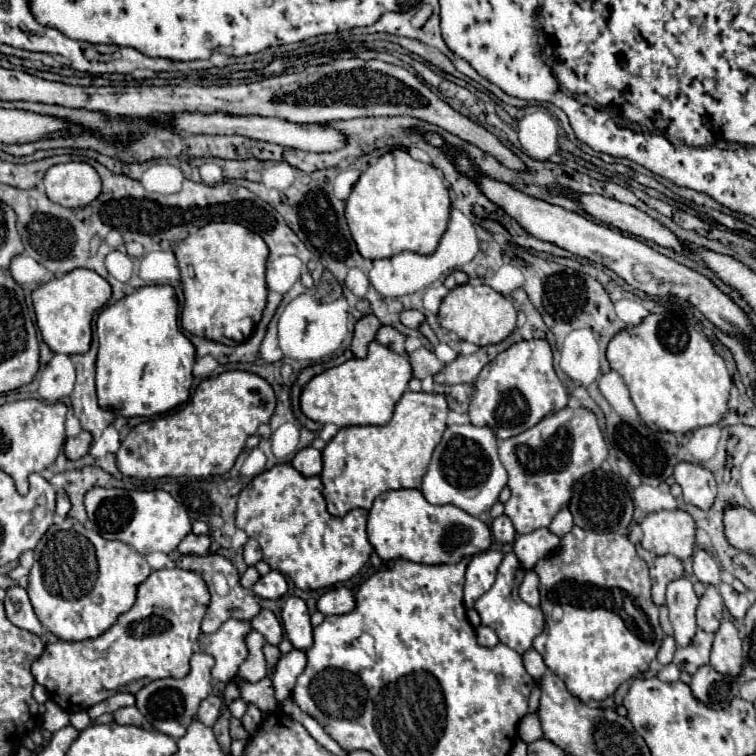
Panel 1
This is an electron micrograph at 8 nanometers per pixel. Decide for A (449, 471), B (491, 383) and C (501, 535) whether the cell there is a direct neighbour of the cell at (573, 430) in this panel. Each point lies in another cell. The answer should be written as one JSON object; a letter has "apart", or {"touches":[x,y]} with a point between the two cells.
{"A":{"touches":[502,463]},"B":{"touches":[533,424]},"C":{"touches":[512,522]}}

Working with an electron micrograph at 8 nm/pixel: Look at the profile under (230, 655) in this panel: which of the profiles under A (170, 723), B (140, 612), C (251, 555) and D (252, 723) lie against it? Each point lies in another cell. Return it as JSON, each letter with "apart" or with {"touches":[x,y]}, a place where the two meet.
{"A":{"touches":[214,660]},"B":{"touches":[197,640]},"C":"apart","D":"apart"}

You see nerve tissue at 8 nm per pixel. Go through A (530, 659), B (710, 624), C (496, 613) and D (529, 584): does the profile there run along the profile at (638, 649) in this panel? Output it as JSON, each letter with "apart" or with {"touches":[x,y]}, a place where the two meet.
{"A":{"touches":[545,664]},"B":"apart","C":{"touches":[543,616]},"D":{"touches":[538,586]}}

